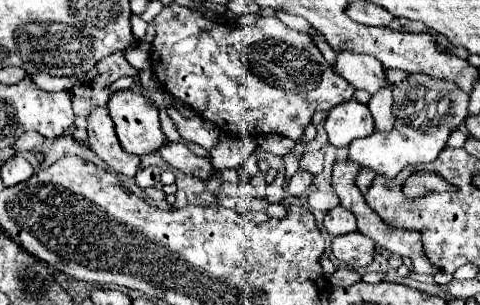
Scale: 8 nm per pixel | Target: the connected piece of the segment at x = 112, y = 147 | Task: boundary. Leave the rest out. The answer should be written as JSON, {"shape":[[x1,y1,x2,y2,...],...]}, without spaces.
{"shape":[[97,107,91,111,87,121,89,121,89,125,87,125,89,149,99,159,103,159,115,173,125,173,125,175,133,177,139,167,139,157,127,155,125,151,121,151,109,111,105,107]]}

